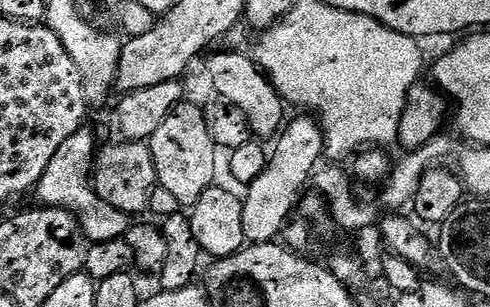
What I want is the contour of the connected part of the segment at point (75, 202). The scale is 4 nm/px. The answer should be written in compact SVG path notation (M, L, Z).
M90 127L78 129L57 148L57 153L53 155L36 186L35 196L38 196L40 205L57 207L73 214L88 243L105 243L108 240L126 237L133 224L133 218L132 215L121 212L97 196L93 181L96 153L95 136Z

